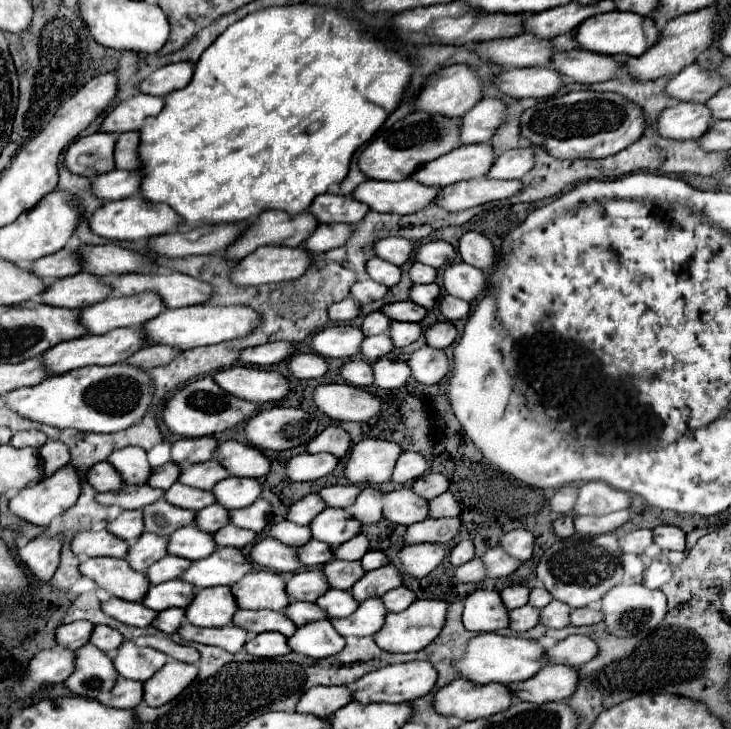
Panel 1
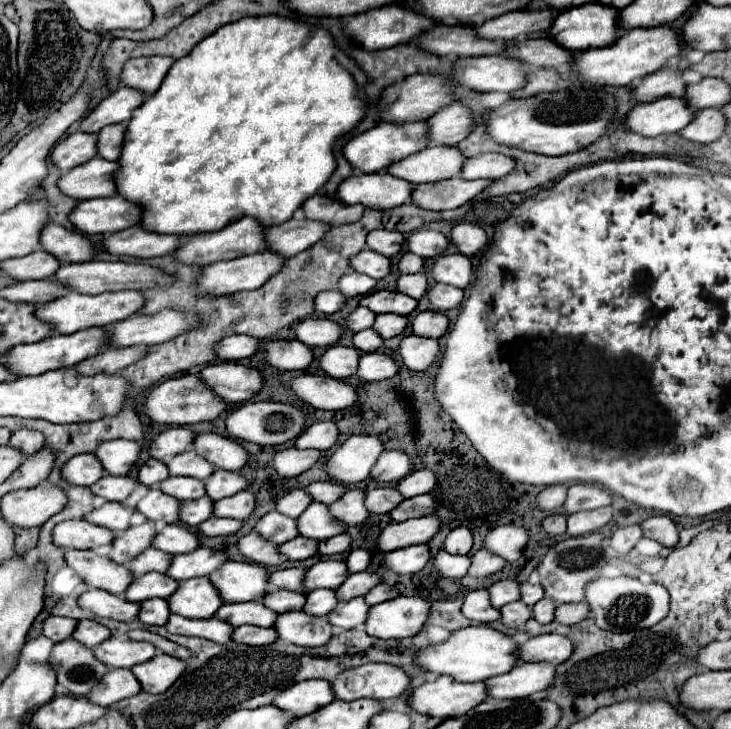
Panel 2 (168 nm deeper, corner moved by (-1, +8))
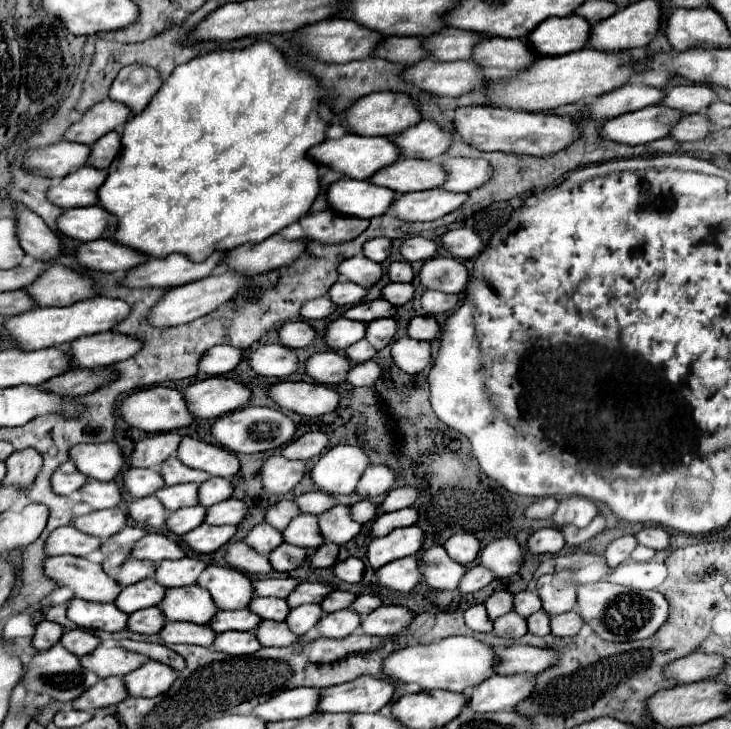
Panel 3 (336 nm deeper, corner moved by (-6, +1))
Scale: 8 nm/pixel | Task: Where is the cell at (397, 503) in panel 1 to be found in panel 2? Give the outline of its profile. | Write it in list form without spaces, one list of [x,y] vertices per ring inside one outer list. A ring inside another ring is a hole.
[[[375,488],[367,492],[365,506],[371,514],[387,514],[391,512],[399,502],[403,502],[403,496],[395,488]]]

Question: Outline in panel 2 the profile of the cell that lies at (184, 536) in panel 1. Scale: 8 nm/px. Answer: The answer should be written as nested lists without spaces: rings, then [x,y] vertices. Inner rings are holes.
[[[169,524],[155,534],[151,546],[159,548],[167,554],[185,554],[187,550],[199,548],[199,540],[193,530],[189,530],[181,524]]]

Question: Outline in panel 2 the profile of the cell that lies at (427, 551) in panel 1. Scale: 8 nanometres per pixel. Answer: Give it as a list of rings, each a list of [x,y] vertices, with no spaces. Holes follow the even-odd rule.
[[[415,544],[401,550],[387,552],[383,558],[383,564],[395,572],[395,574],[417,574],[423,570],[423,566],[429,562],[429,546],[427,544]]]

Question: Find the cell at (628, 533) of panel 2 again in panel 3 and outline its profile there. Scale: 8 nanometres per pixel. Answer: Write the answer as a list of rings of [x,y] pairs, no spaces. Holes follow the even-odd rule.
[[[624,535],[624,537],[616,539],[616,541],[612,541],[608,545],[606,553],[604,553],[608,565],[610,567],[616,567],[616,565],[628,561],[630,559],[630,553],[636,549],[636,545],[638,545],[638,541],[636,541],[634,535]]]

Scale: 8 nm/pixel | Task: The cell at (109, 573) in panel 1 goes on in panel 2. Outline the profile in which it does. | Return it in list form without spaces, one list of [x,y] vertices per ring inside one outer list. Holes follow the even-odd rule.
[[[67,550],[65,564],[73,568],[85,584],[95,588],[127,588],[133,580],[133,574],[121,566],[111,562],[105,556],[97,556],[91,550]]]

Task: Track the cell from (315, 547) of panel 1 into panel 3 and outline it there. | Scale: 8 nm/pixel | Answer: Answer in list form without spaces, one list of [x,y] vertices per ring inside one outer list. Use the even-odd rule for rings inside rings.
[[[282,543],[280,547],[276,547],[270,553],[268,559],[276,571],[292,571],[292,569],[298,569],[304,565],[306,549],[290,545],[290,543]]]

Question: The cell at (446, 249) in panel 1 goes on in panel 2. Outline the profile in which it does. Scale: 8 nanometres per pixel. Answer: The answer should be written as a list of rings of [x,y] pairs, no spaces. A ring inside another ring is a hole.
[[[415,230],[407,236],[407,250],[417,252],[445,252],[449,240],[437,230]]]

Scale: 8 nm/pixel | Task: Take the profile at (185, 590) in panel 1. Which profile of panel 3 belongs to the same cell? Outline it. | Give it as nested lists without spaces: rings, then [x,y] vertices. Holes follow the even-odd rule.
[[[146,579],[146,581],[138,581],[134,585],[124,587],[114,603],[120,611],[130,615],[138,609],[146,609],[146,607],[154,607],[154,605],[162,603],[166,591],[168,589],[164,585],[160,585],[156,579]]]

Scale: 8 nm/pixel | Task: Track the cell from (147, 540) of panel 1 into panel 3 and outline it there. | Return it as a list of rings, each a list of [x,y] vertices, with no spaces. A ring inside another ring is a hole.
[[[124,527],[116,537],[110,537],[102,543],[100,551],[104,553],[104,571],[110,571],[114,567],[120,567],[126,559],[130,559],[132,547],[136,541],[140,541],[144,535],[148,535],[146,529],[142,527]]]

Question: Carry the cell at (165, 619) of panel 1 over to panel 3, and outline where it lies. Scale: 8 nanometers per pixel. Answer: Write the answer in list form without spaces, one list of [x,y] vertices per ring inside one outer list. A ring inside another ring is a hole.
[[[148,607],[130,615],[128,629],[136,633],[160,633],[164,623],[166,623],[164,613],[158,607]]]

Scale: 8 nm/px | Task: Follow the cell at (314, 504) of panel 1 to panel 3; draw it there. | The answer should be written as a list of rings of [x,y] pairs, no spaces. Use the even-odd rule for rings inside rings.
[[[284,499],[284,501],[278,501],[276,505],[272,505],[272,507],[266,511],[266,523],[270,523],[270,525],[274,525],[276,529],[284,531],[284,529],[288,527],[288,523],[290,523],[296,515],[300,515],[298,505],[296,505],[294,501]]]

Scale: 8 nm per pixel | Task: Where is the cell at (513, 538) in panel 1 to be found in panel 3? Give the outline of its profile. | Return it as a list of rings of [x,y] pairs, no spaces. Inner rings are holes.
[[[512,535],[494,539],[480,551],[482,565],[492,569],[498,579],[516,575],[522,567],[522,559],[524,559],[522,547]]]

